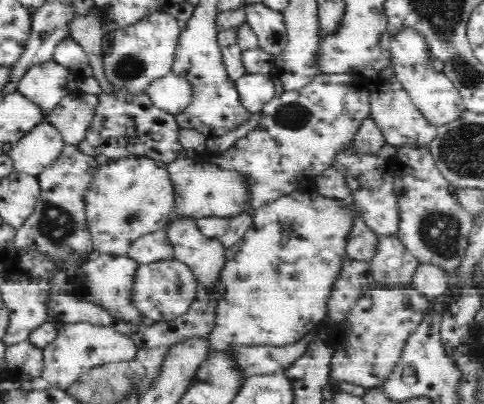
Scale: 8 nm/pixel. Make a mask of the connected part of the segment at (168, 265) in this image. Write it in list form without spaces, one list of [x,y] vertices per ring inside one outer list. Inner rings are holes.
[[[176,259],[173,261],[140,264],[135,279],[133,302],[139,310],[155,322],[171,322],[185,313],[199,297],[199,287],[189,268]]]

